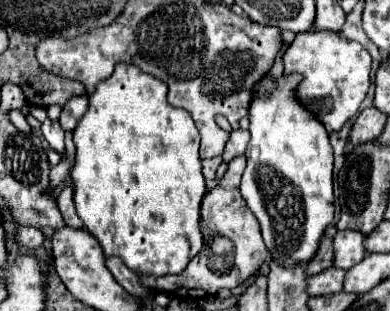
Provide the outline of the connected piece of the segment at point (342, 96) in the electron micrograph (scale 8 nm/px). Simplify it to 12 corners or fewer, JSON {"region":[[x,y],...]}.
{"region":[[338,32],[296,34],[284,76],[328,132],[358,114],[370,54]]}

